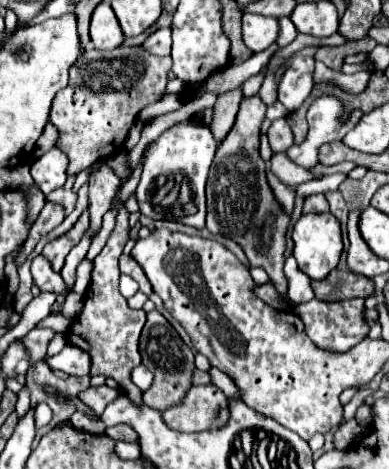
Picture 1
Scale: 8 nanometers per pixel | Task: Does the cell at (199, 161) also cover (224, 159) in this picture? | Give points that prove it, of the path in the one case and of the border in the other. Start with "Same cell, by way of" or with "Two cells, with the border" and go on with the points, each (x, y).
Two cells, with the border (205, 228), (205, 218), (207, 215), (205, 188), (208, 180), (209, 170), (212, 166), (214, 155), (216, 154), (219, 142)

